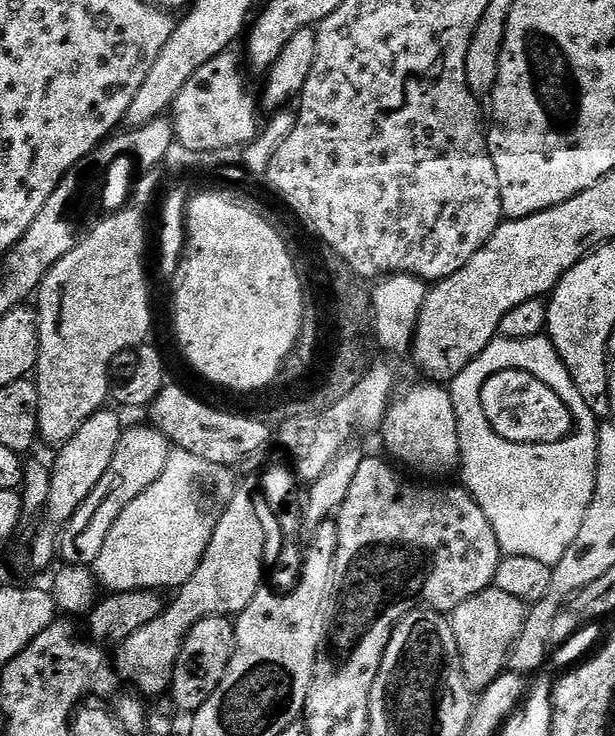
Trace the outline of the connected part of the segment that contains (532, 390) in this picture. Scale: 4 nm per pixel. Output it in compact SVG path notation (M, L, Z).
M502 368L485 377L482 381L481 407L483 417L490 422L496 434L519 445L562 442L574 431L566 402L558 398L543 377L530 374L525 369Z

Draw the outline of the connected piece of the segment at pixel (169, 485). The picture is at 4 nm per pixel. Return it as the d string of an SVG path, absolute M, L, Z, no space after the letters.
M173 448L170 458L166 458L166 470L162 470L162 478L158 478L150 490L142 490L142 494L138 494L138 498L134 498L134 502L122 510L118 522L114 522L106 538L106 546L102 546L102 554L98 554L94 575L103 587L104 584L108 587L109 593L140 589L176 590L185 584L190 574L194 574L211 540L214 523L213 517L204 513L200 505L200 492L196 487L200 483L210 483L215 472L218 472L217 465L202 458L194 458L194 454L186 454L186 450L181 448Z

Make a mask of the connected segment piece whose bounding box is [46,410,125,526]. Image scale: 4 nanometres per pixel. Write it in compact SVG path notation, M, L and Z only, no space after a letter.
M101 410L94 413L78 430L78 434L74 434L74 438L70 438L57 451L60 453L56 456L56 465L52 464L50 468L52 492L46 507L47 519L52 519L57 526L67 524L74 510L78 510L78 506L86 502L94 486L102 482L102 474L106 474L110 466L110 458L114 458L114 450L118 450L118 442L121 434L124 433L125 425L120 424L119 411L116 411L117 413L108 411Z

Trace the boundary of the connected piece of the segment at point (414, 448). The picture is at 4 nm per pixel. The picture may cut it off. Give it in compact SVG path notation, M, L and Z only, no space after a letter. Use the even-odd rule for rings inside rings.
M436 382L416 384L405 396L397 395L388 405L388 413L384 416L382 433L384 432L384 448L393 461L401 460L408 468L421 472L421 477L444 476L447 472L456 472L460 463L460 443L458 442L458 418L454 414L452 393L447 387Z

